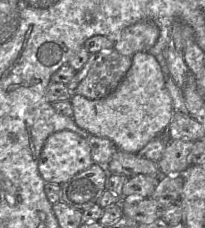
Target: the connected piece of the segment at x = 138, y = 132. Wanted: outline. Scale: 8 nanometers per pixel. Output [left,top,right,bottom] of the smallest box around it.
[70,52,173,154]

